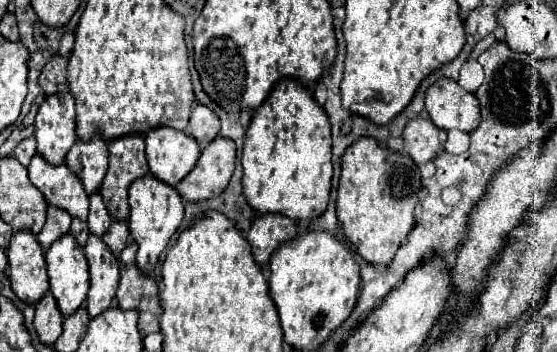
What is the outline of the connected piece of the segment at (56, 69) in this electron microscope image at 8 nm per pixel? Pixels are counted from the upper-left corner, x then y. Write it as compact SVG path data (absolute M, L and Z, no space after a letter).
M53 55L41 71L39 85L47 95L67 91L67 57Z

